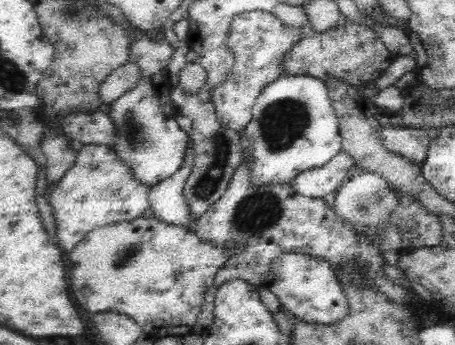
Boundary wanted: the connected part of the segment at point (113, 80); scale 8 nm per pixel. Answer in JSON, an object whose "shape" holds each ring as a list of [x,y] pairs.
{"shape":[[[131,60],[119,66],[100,85],[101,105],[108,106],[112,101],[124,96],[126,92],[129,92],[129,89],[139,83],[140,76],[139,66],[135,62],[131,62]]]}

